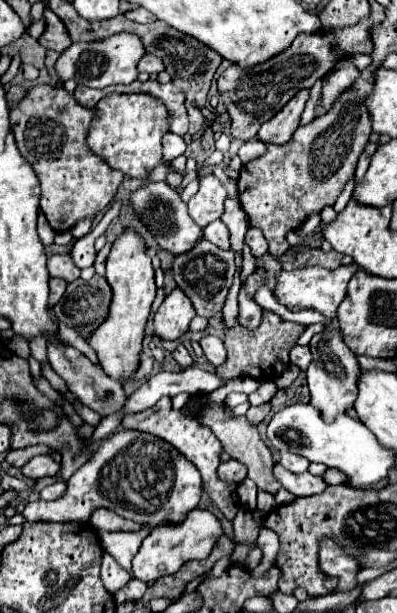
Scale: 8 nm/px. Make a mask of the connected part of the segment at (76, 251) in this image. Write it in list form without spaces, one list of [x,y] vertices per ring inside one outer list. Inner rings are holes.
[[[101,219],[101,221],[97,223],[97,227],[95,227],[89,235],[85,235],[85,237],[81,237],[81,239],[77,239],[77,241],[73,243],[73,247],[71,247],[71,257],[73,257],[73,261],[75,261],[81,269],[93,265],[93,261],[95,261],[93,243],[95,243],[95,239],[97,239],[105,229],[107,229],[107,221]]]

